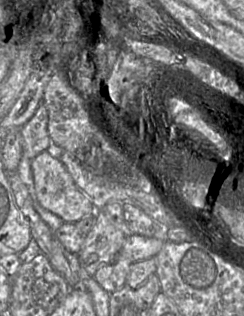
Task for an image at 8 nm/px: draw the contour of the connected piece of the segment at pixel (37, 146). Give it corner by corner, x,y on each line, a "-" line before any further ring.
41,103
32,118
21,127
23,157
34,159
52,146
47,126
48,111

